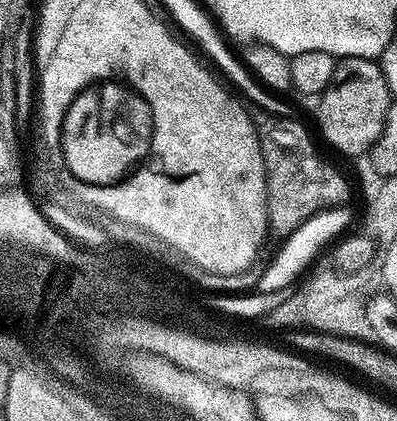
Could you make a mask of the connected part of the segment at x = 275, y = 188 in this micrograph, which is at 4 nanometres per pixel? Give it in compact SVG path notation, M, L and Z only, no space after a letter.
M253 105L250 110L252 122L256 126L256 135L260 141L260 155L264 161L264 179L268 197L268 234L276 237L277 243L283 243L306 220L316 213L336 207L347 207L352 198L348 182L316 151L308 130L295 116L272 114L260 106Z

